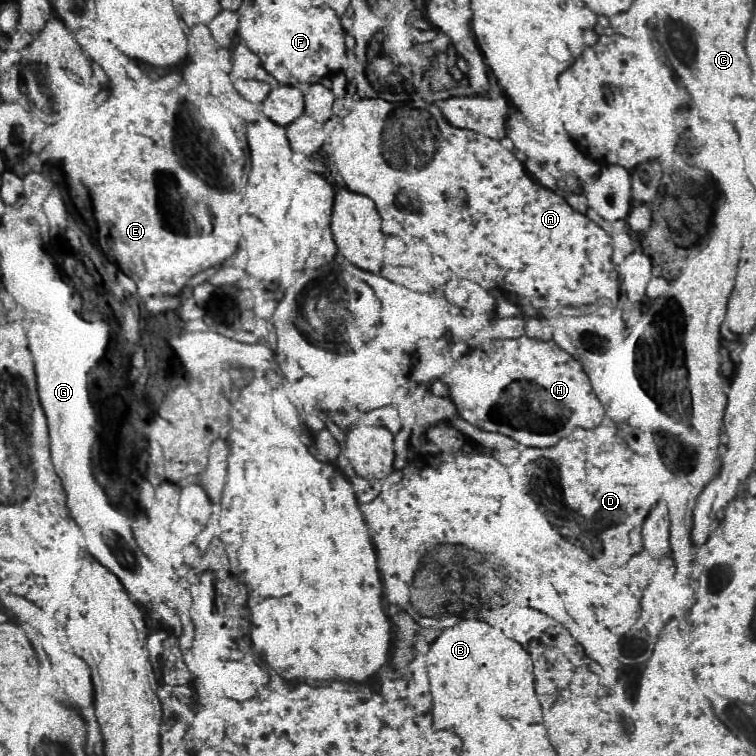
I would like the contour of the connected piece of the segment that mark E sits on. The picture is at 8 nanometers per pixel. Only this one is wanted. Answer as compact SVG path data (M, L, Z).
M86 28L74 30L74 38L84 46L86 56L110 76L110 94L104 110L108 108L110 112L112 132L116 136L106 166L88 180L88 188L94 194L96 218L100 226L108 226L114 234L112 248L106 256L126 276L146 278L148 274L158 274L160 280L164 280L164 294L180 294L194 274L224 264L236 252L240 242L238 214L222 210L238 210L248 178L248 164L230 156L216 140L216 134L200 124L196 106L188 100L190 90L178 72L164 74L158 80L132 80L116 62L118 54L112 44L100 46L90 38L90 30Z

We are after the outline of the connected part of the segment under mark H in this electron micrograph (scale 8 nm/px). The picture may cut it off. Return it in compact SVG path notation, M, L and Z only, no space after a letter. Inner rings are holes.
M528 336L514 340L500 340L492 348L472 348L450 370L448 398L456 406L458 418L476 424L486 432L500 432L510 436L526 448L548 448L560 438L568 436L574 428L596 428L604 418L604 404L592 394L588 376L582 372L580 362L560 350L554 342L542 342Z

